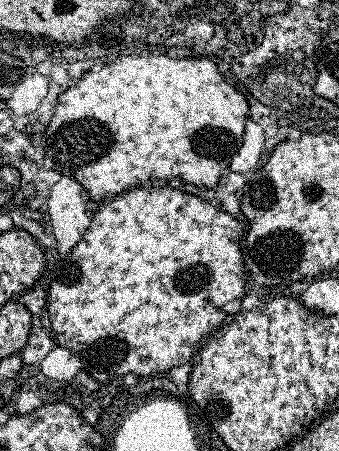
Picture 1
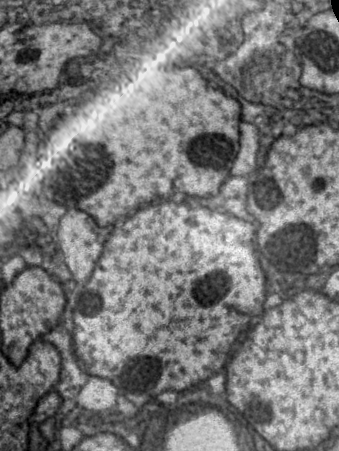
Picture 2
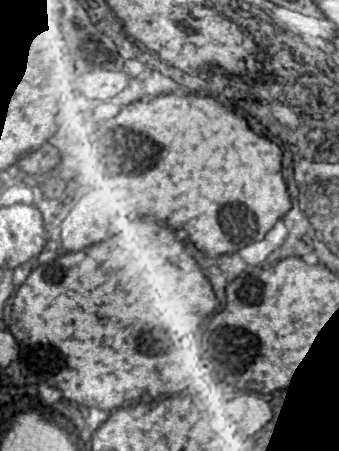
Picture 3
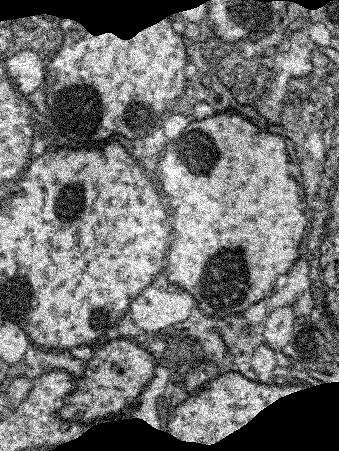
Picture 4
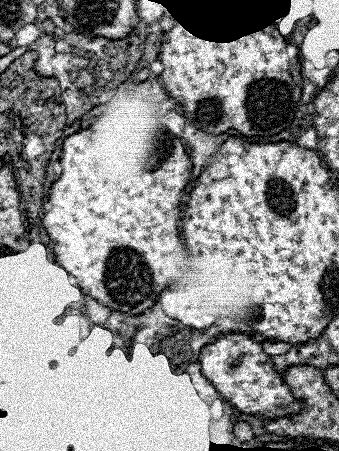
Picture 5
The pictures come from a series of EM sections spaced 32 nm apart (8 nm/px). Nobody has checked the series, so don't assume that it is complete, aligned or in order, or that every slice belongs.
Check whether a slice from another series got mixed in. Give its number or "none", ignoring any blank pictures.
none

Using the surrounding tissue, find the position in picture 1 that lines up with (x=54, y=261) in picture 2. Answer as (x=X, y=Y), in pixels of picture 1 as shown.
(x=41, y=227)

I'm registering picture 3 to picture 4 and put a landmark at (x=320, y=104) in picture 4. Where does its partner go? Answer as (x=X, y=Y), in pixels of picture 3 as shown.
(x=325, y=126)

